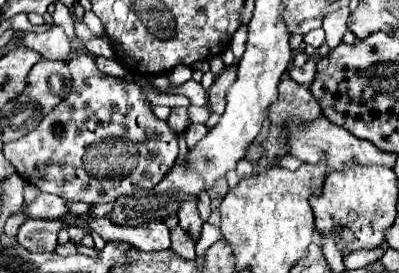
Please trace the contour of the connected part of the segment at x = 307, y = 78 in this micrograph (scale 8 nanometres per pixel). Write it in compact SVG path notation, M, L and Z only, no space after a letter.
M308 59L302 69L292 67L288 73L290 73L290 77L292 77L296 83L310 87L312 81L314 81L314 75L316 75L316 61L314 61L314 59Z

